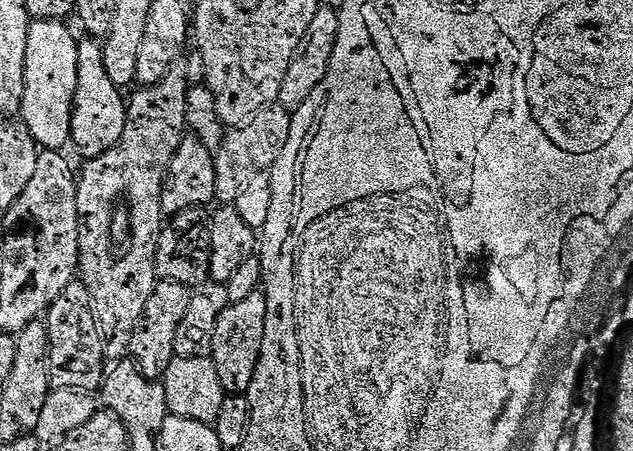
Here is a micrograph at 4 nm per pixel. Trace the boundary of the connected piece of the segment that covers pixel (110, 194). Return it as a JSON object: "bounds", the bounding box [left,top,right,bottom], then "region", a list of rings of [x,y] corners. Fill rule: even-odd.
{"bounds":[77,68,191,360],"region":[[[176,68],[170,70],[165,76],[165,80],[161,80],[157,84],[152,86],[143,86],[139,88],[139,91],[135,95],[130,96],[129,101],[126,103],[127,107],[127,123],[125,124],[124,134],[120,138],[120,142],[113,147],[112,150],[108,151],[107,154],[103,154],[99,158],[90,159],[86,163],[87,167],[84,168],[83,174],[78,175],[78,186],[77,186],[77,212],[79,213],[80,220],[80,254],[79,254],[79,270],[81,271],[82,281],[87,283],[89,292],[93,296],[93,304],[95,305],[95,315],[99,318],[99,324],[103,331],[103,337],[105,339],[105,349],[107,352],[108,359],[119,360],[128,353],[129,347],[131,345],[131,338],[134,336],[134,332],[138,329],[140,322],[143,321],[143,313],[145,308],[149,304],[149,300],[153,296],[155,287],[157,285],[157,271],[155,269],[155,253],[159,250],[159,236],[163,233],[165,229],[165,215],[163,213],[163,183],[167,181],[167,173],[171,167],[171,161],[173,156],[177,152],[177,148],[184,140],[185,135],[188,133],[187,116],[186,116],[186,106],[187,97],[190,94],[191,86],[187,78],[181,72],[182,69]],[[118,198],[127,198],[126,205],[129,207],[129,213],[131,216],[131,235],[129,239],[129,247],[131,246],[131,251],[128,252],[124,258],[111,259],[109,255],[103,251],[103,245],[110,243],[111,239],[111,217],[115,215],[117,209],[117,203],[115,201]]]}

